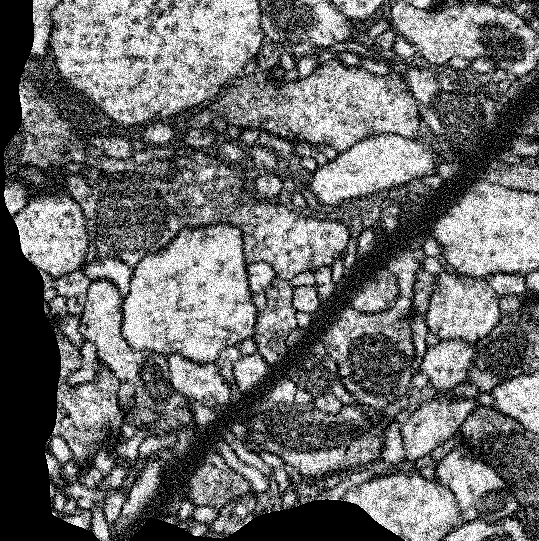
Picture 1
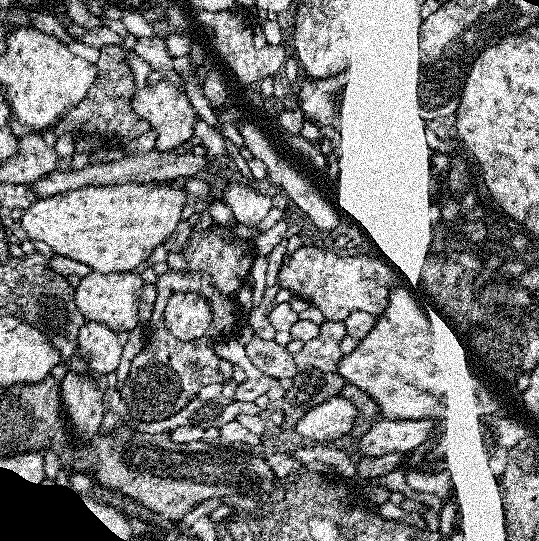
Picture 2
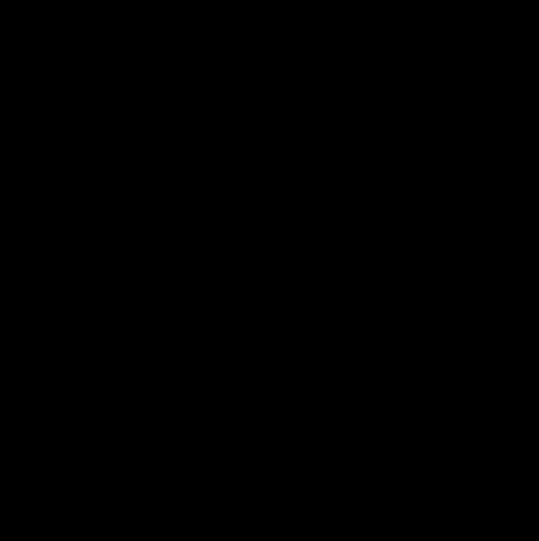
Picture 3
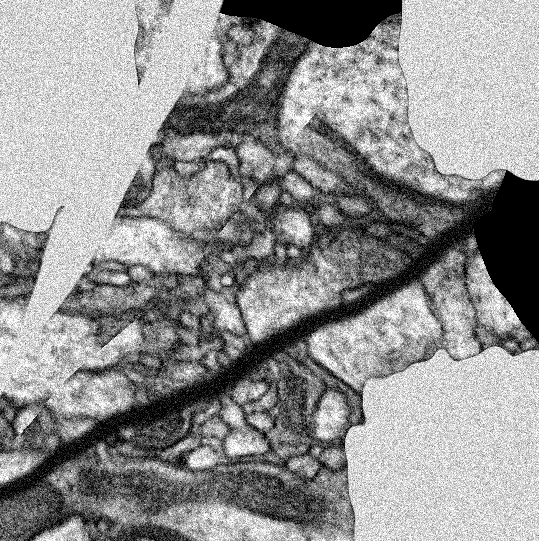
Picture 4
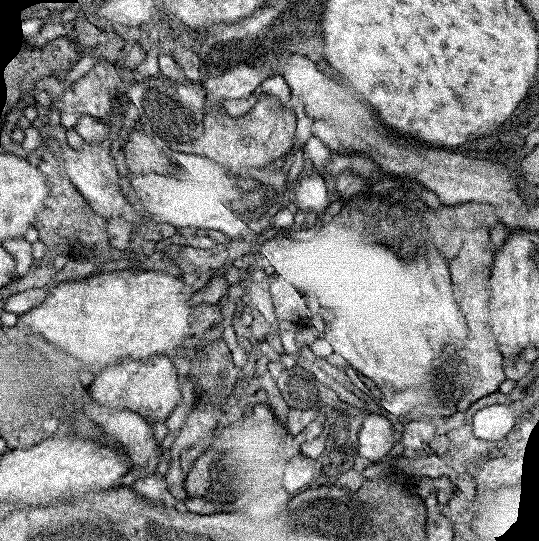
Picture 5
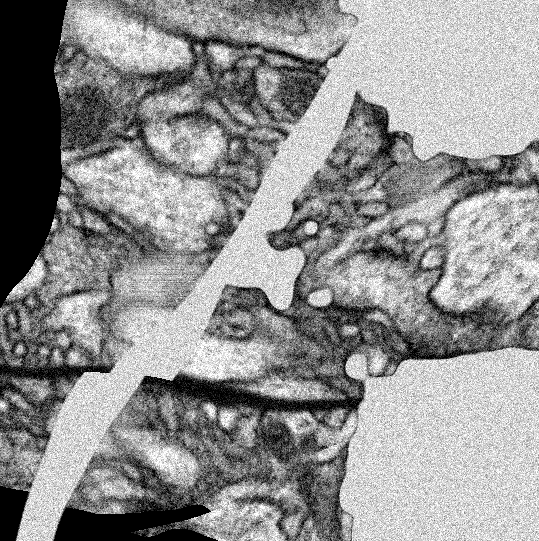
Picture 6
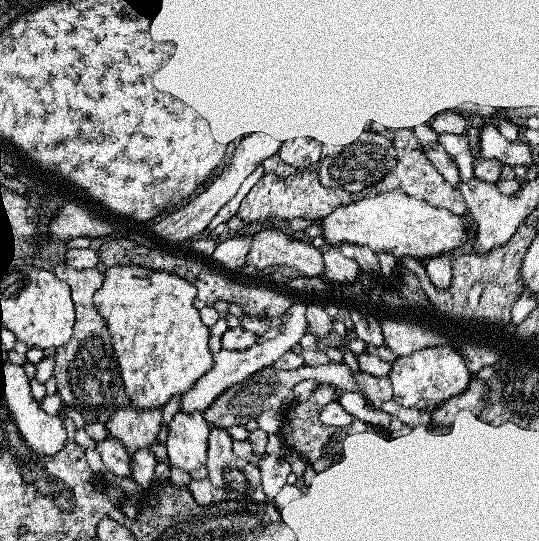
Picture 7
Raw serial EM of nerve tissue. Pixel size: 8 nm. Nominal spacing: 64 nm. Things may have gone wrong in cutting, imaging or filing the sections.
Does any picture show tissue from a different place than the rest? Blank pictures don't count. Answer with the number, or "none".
none

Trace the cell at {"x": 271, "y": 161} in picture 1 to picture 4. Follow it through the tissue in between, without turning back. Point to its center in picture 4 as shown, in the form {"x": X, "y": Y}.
{"x": 329, "y": 215}

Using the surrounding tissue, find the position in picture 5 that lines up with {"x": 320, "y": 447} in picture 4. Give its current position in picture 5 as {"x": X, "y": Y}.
{"x": 362, "y": 464}

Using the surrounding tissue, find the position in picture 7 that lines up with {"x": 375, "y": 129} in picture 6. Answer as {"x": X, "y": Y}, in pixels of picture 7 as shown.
{"x": 299, "y": 440}

